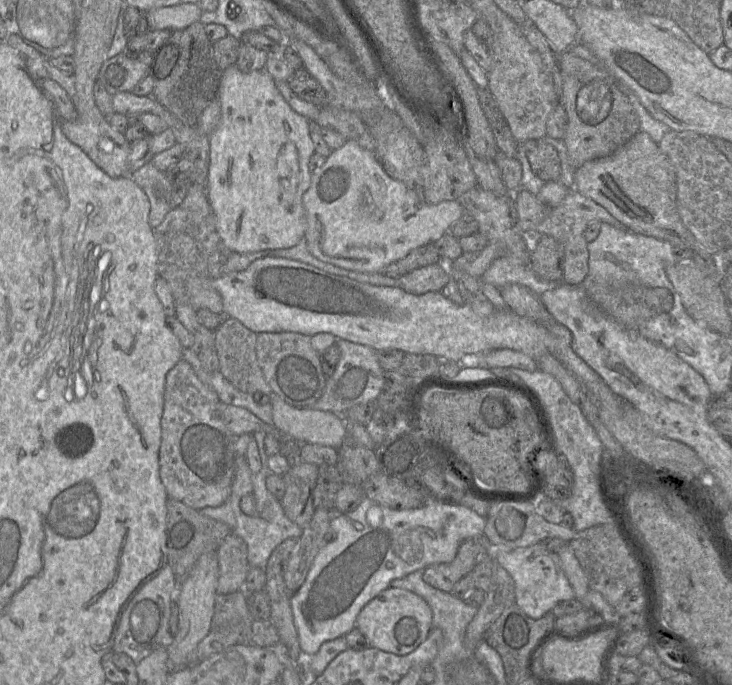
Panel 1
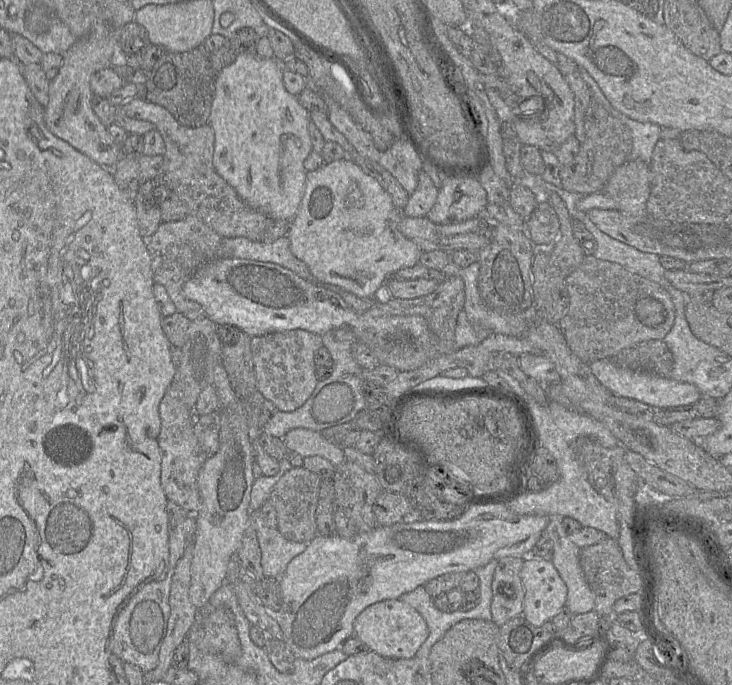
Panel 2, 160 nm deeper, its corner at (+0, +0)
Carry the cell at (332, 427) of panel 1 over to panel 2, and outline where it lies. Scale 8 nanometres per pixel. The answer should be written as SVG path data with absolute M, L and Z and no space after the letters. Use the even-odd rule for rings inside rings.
M295 428L283 437L286 448L297 452L303 458L321 456L335 467L345 462L344 450L328 442L321 432L306 428Z

